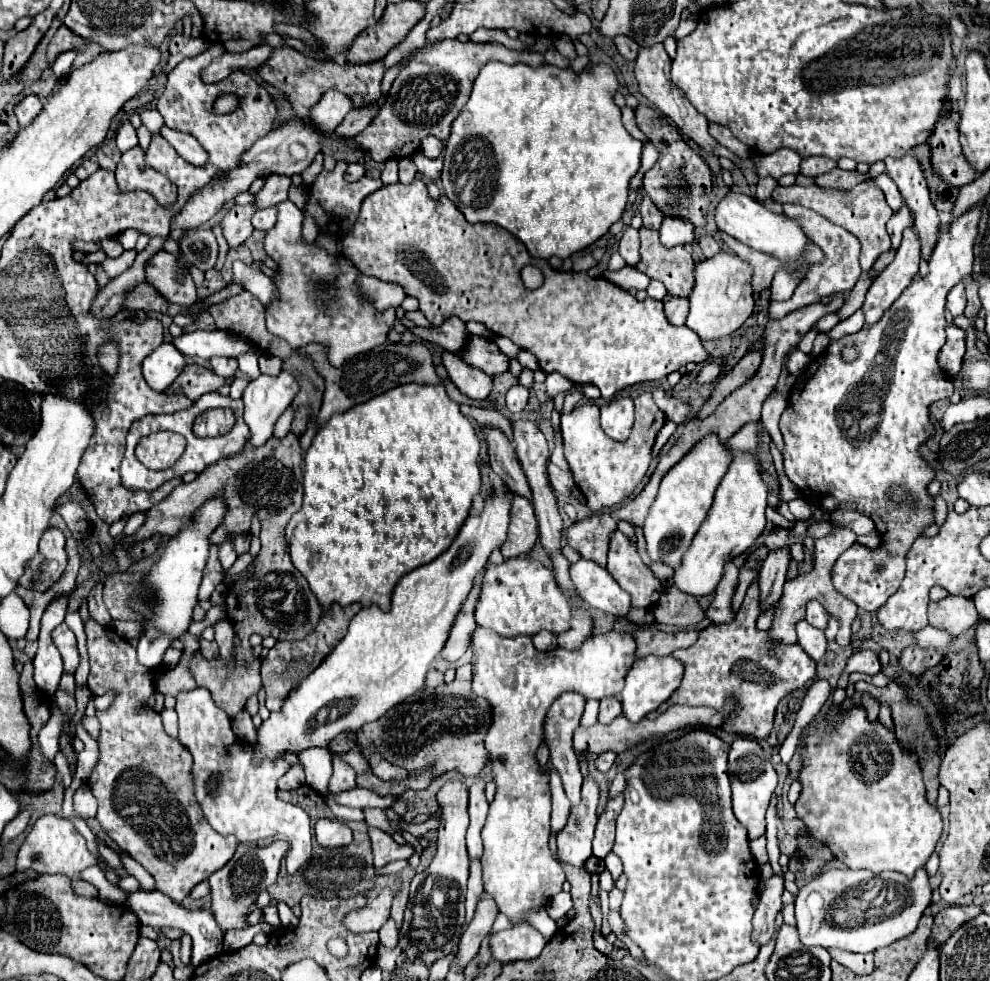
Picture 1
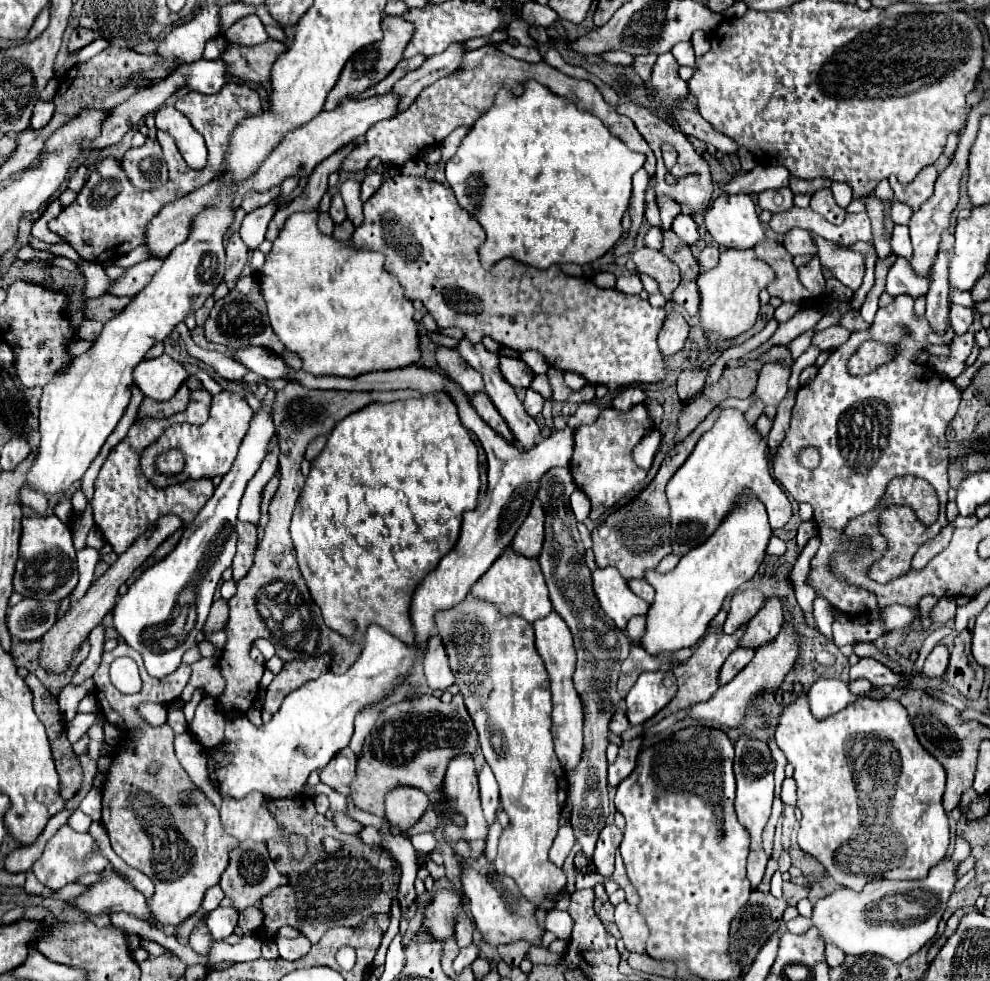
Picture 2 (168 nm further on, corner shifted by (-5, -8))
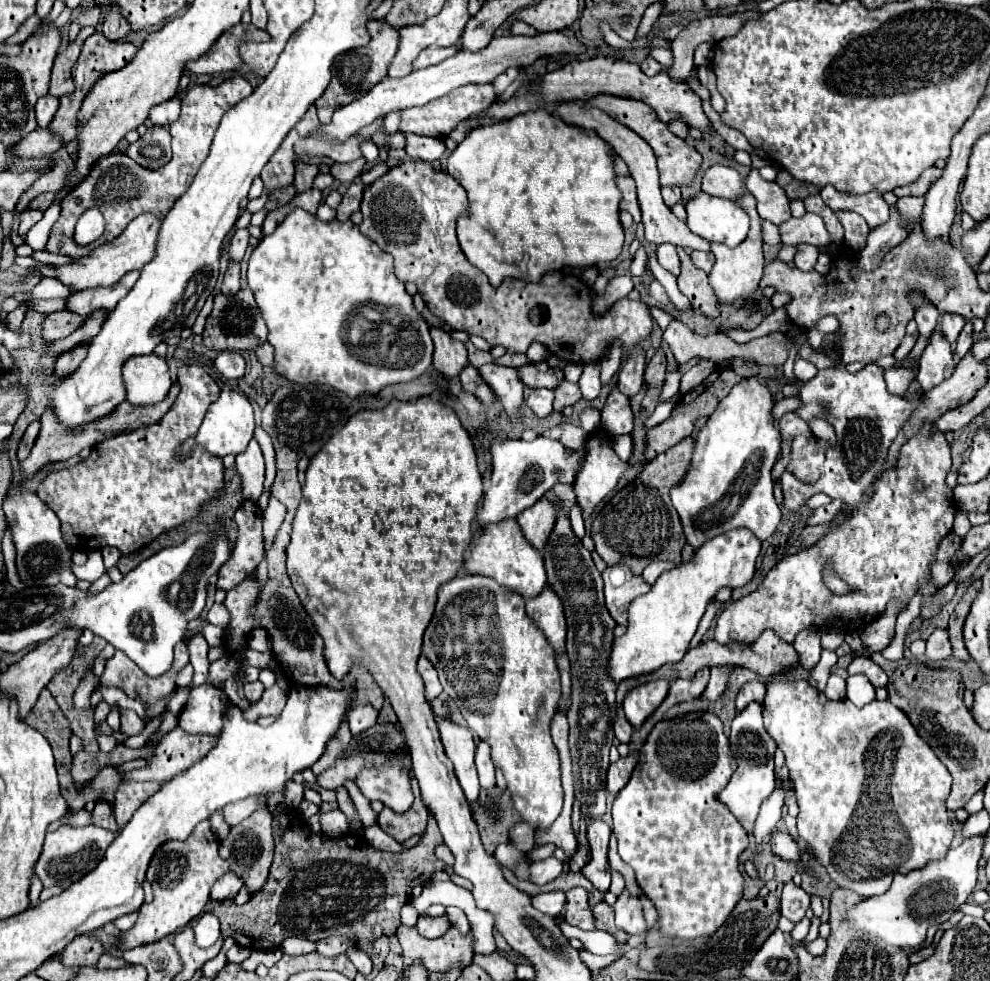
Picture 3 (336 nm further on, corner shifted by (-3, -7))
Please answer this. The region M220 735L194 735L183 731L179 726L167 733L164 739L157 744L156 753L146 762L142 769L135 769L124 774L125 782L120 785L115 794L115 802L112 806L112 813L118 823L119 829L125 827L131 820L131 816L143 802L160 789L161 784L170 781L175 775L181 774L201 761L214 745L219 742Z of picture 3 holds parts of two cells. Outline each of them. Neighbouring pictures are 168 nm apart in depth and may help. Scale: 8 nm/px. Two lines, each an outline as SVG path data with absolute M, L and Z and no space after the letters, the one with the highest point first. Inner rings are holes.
M179 726L167 733L157 744L156 753L146 762L142 769L135 769L124 774L126 782L146 783L170 781L201 761L214 745L220 735L194 735L183 731Z
M124 782L115 794L115 802L112 813L118 823L119 829L125 827L131 820L131 816L143 802L156 793L161 787L160 782L132 783Z

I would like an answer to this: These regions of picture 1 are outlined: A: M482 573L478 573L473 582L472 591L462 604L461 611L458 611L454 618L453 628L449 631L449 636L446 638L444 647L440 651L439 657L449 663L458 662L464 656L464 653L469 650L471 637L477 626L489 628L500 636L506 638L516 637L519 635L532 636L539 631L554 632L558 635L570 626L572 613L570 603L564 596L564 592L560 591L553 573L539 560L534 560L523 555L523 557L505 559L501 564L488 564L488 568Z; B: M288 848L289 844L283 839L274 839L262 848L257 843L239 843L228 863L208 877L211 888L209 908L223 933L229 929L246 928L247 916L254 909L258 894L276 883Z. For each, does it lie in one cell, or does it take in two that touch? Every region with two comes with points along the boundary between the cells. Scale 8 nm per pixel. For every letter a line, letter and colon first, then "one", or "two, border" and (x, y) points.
A: two, border (483, 574), (478, 598), (473, 609), (473, 616), (477, 625)
B: one

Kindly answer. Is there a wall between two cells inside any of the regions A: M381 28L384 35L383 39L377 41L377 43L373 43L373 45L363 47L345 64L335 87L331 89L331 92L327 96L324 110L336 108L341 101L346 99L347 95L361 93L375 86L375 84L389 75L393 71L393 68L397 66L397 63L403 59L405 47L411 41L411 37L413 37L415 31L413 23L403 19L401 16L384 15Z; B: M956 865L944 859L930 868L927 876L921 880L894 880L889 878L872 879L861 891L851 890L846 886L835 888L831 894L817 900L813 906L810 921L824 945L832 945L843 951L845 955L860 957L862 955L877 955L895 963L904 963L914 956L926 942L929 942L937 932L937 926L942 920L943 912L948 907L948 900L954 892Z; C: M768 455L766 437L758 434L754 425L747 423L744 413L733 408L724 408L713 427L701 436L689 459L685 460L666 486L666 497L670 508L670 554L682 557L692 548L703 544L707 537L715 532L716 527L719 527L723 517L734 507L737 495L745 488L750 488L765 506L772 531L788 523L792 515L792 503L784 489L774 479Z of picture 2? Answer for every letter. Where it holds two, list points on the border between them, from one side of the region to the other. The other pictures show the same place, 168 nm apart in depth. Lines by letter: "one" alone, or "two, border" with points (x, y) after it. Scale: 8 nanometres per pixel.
A: one
B: one
C: one

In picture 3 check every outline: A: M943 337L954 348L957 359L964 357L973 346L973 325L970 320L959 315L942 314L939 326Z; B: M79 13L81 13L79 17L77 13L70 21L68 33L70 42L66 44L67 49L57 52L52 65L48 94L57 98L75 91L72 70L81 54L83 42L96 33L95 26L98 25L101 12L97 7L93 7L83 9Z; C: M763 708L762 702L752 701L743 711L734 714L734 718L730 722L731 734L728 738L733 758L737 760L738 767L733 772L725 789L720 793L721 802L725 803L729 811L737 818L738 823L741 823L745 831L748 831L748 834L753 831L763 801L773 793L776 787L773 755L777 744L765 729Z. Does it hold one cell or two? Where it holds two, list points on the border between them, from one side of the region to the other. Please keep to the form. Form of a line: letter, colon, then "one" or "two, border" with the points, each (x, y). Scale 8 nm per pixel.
A: two, border (966, 320), (959, 333), (953, 346)
B: two, border (94, 28), (91, 25), (83, 27), (70, 41)
C: one

